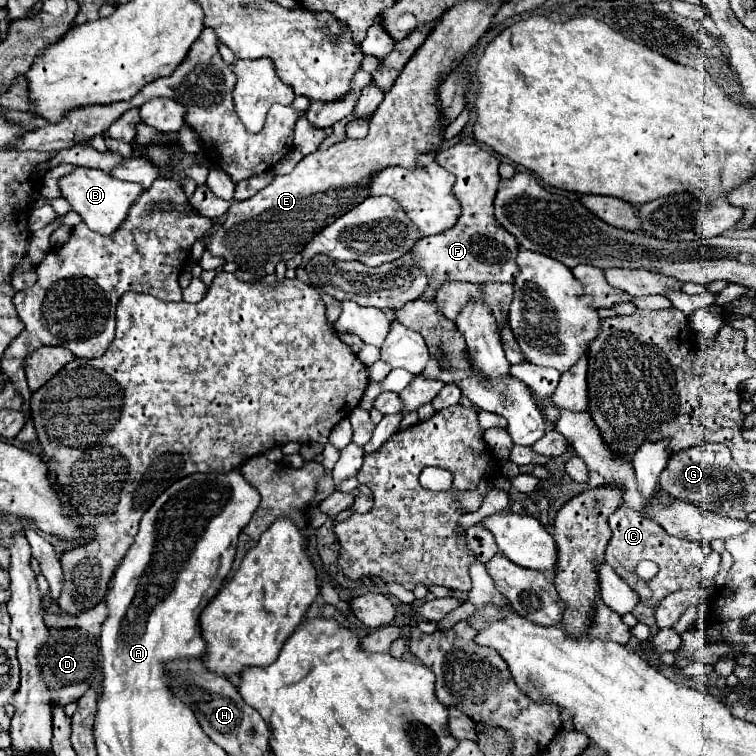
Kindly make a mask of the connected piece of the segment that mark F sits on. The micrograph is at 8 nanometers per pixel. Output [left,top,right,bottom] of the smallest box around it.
[412,143,518,299]

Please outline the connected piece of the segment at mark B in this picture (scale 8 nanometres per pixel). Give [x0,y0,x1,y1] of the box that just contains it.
[58,167,144,235]

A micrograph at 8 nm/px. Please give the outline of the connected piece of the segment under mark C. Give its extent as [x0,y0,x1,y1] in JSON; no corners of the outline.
[606,507,712,639]

